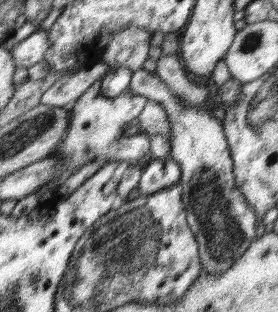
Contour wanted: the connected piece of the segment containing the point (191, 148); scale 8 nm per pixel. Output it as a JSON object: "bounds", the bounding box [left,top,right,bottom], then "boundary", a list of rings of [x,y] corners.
{"bounds":[129,69,256,276],"boundary":[[[139,69],[133,72],[129,82],[129,91],[133,95],[146,96],[150,102],[156,102],[166,110],[170,121],[170,158],[180,164],[182,177],[177,184],[182,186],[182,204],[186,208],[186,220],[199,246],[202,262],[202,273],[208,276],[222,276],[232,264],[236,263],[256,240],[256,210],[248,204],[242,189],[236,184],[234,161],[231,156],[230,144],[222,122],[218,121],[209,110],[194,109],[180,103],[156,74]]]}

